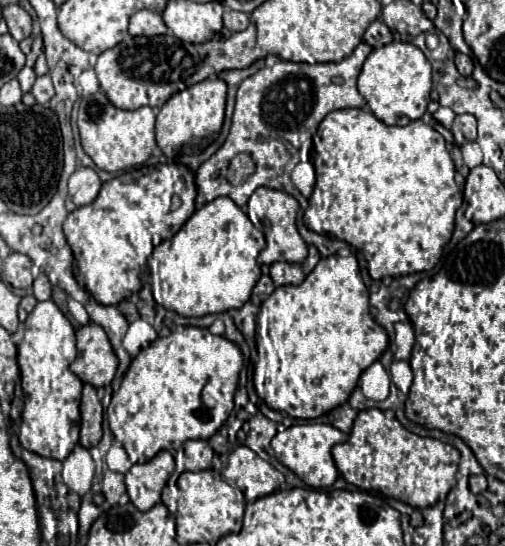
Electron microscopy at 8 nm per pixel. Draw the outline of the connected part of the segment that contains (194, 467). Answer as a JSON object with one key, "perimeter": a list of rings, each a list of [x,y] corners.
{"perimeter":[[[204,439],[186,441],[182,449],[178,449],[174,455],[174,483],[179,475],[185,471],[204,471],[204,469],[210,469],[212,457],[214,457],[214,451],[208,445],[208,441],[204,441]]]}

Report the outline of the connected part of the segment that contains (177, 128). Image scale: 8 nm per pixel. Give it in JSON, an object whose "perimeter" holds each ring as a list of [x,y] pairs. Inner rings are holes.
{"perimeter":[[[206,79],[172,95],[156,117],[156,143],[166,157],[176,157],[186,145],[194,145],[194,151],[202,149],[206,141],[212,141],[224,123],[226,85],[222,79]]]}

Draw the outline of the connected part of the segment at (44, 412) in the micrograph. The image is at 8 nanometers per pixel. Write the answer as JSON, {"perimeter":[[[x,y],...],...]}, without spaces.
{"perimeter":[[[52,301],[38,303],[24,325],[24,341],[18,347],[18,365],[24,391],[24,409],[18,437],[24,449],[40,457],[64,461],[78,445],[80,437],[82,381],[68,369],[78,355],[74,327]]]}

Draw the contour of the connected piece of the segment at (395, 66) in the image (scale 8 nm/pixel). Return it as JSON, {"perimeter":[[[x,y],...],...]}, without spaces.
{"perimeter":[[[392,41],[368,55],[358,77],[358,91],[382,123],[408,125],[426,113],[432,91],[432,65],[416,45]]]}

